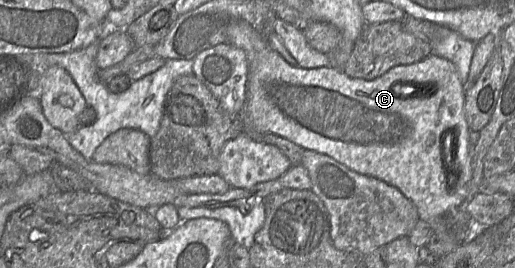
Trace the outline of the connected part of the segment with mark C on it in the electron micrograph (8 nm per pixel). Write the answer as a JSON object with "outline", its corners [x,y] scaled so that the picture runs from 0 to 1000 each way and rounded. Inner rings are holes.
{"outline":[[[454,75],[445,86],[441,101],[441,157],[470,183],[480,209],[478,422],[483,459],[495,485],[555,515],[588,556],[608,560],[641,582],[685,638],[738,668],[769,698],[806,765],[816,817],[827,828],[852,821],[852,813],[872,802],[876,787],[883,787],[899,761],[907,735],[911,679],[918,649],[911,534],[913,478],[903,433],[901,313],[891,287],[885,246],[876,228],[845,201],[835,201],[821,224],[802,239],[767,246],[724,299],[707,299],[680,291],[664,261],[643,246],[608,257],[565,246],[540,194],[522,172],[518,142],[509,138],[485,86],[474,75]],[[866,601],[885,612],[887,634],[897,634],[901,687],[895,701],[893,687],[878,687],[876,668],[872,668],[872,646],[866,634]]]}

